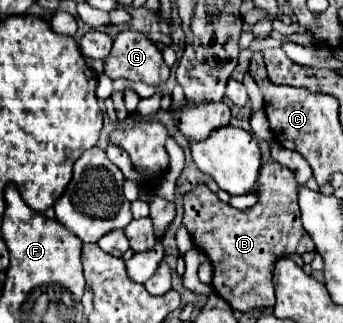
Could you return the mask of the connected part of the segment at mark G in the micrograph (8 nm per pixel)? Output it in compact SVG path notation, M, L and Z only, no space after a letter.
M125 30L115 36L103 66L111 80L125 78L131 82L161 86L169 78L169 66L163 62L161 50L147 38L147 34L135 30Z

